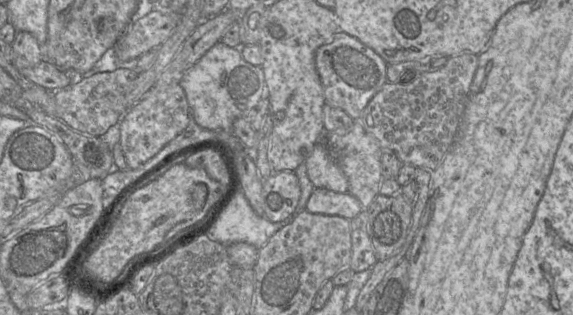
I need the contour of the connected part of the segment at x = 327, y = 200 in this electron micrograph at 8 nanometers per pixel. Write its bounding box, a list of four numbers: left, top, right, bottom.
[305,188,363,220]

